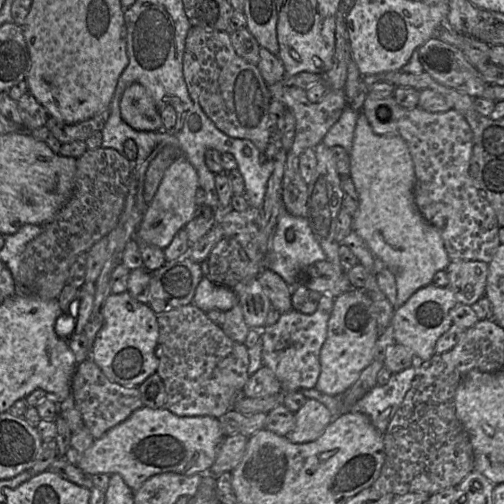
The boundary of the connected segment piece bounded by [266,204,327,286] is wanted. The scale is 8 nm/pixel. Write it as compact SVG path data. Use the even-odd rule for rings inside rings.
M284 204L278 215L273 238L268 239L266 268L277 273L289 286L303 267L326 260L326 254L309 226L307 217L290 214ZM293 229L294 239L287 241L286 231Z

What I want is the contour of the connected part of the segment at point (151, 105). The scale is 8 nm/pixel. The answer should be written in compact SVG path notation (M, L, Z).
M133 83L125 89L120 111L122 119L134 130L157 131L163 126L152 96L139 83Z

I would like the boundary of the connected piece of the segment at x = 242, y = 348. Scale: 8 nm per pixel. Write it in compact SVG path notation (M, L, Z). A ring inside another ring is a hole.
M193 303L165 311L157 316L158 344L156 355L159 359L157 373L163 380L166 390L164 408L178 416L212 416L219 418L233 406L236 398L249 379L248 348L245 344L230 339L221 326L211 321L206 312Z

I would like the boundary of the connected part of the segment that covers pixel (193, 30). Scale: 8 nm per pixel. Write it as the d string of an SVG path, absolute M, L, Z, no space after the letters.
M198 25L191 26L183 55L183 75L192 100L200 105L220 131L233 138L249 139L260 152L265 152L271 141L269 106L272 97L257 65L248 63L236 53L230 33L205 29Z

